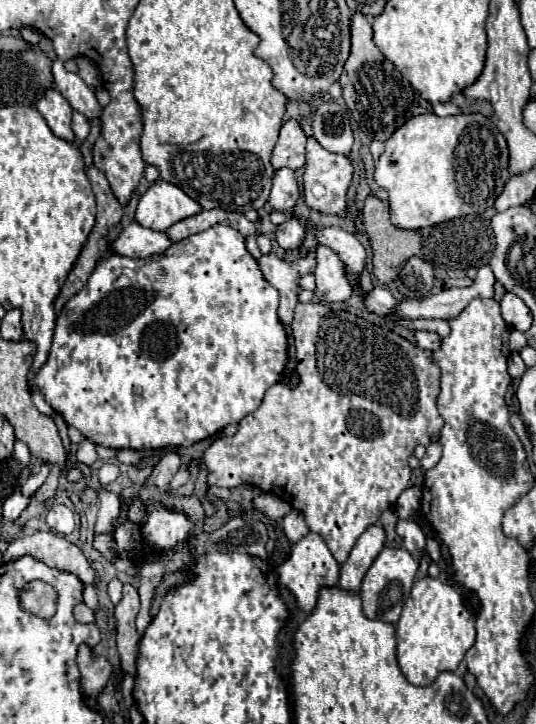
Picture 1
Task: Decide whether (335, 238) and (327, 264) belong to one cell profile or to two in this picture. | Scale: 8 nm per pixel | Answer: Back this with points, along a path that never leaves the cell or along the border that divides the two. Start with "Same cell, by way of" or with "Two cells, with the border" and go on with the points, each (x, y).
Two cells, with the border (319, 244), (326, 245), (326, 247), (329, 247), (336, 253), (344, 264), (346, 275), (353, 286)

